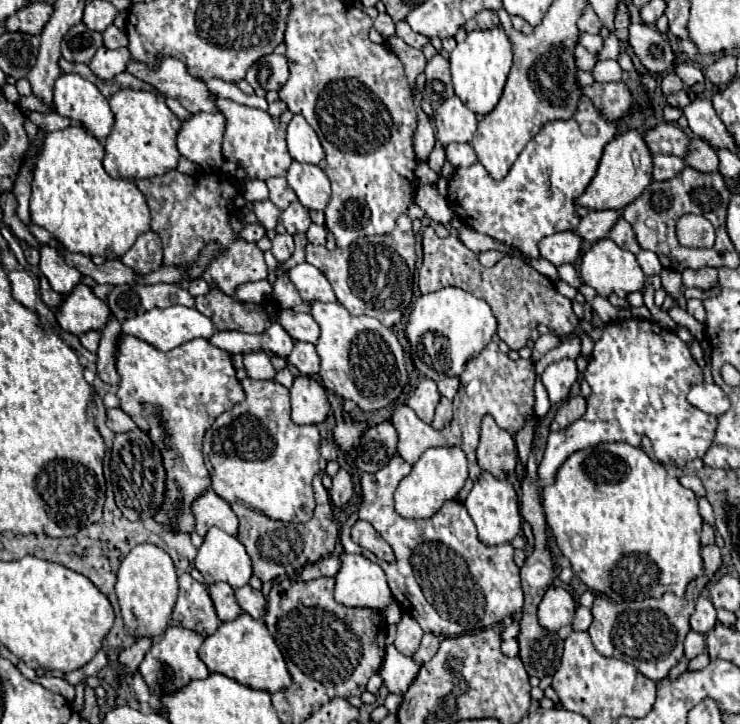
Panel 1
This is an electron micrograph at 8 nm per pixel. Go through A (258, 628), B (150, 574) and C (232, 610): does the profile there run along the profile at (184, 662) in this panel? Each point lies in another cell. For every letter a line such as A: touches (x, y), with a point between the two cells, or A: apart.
A: touches (200, 658)
B: touches (161, 633)
C: apart

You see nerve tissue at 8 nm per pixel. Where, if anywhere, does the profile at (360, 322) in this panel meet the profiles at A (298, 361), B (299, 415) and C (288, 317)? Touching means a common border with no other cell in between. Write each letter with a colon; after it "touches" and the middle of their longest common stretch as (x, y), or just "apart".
A: touches (319, 359)
B: touches (322, 384)
C: touches (317, 326)

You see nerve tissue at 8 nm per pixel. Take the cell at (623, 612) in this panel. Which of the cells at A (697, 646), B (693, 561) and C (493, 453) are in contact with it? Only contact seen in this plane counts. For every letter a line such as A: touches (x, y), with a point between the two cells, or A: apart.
A: touches (683, 643)
B: touches (638, 600)
C: apart

